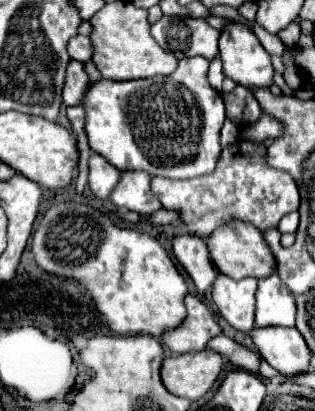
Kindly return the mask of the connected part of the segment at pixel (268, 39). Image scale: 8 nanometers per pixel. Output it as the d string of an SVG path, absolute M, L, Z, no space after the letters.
M254 26L254 34L258 36L258 40L260 40L260 44L264 46L264 50L268 52L268 54L276 54L276 56L282 56L284 54L284 44L280 42L280 38L278 36L274 36L274 34L270 34L270 32L266 32L262 26Z

